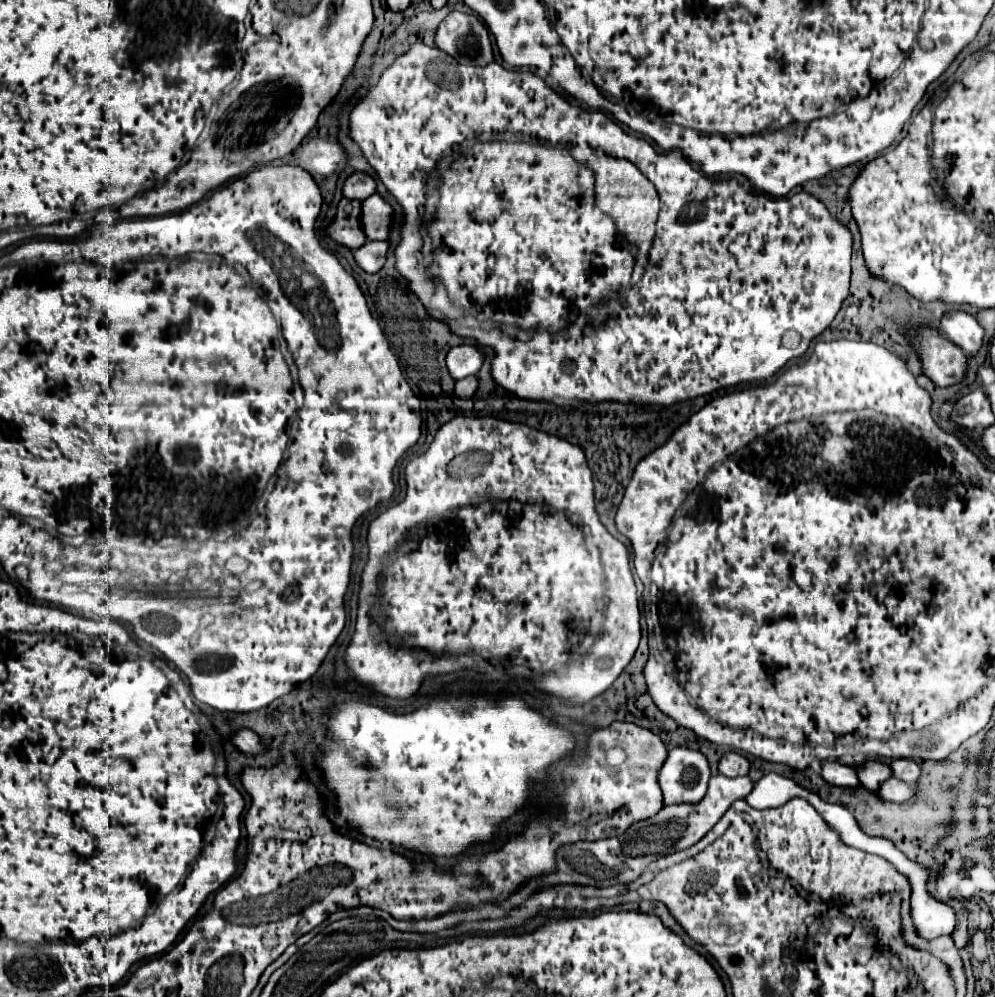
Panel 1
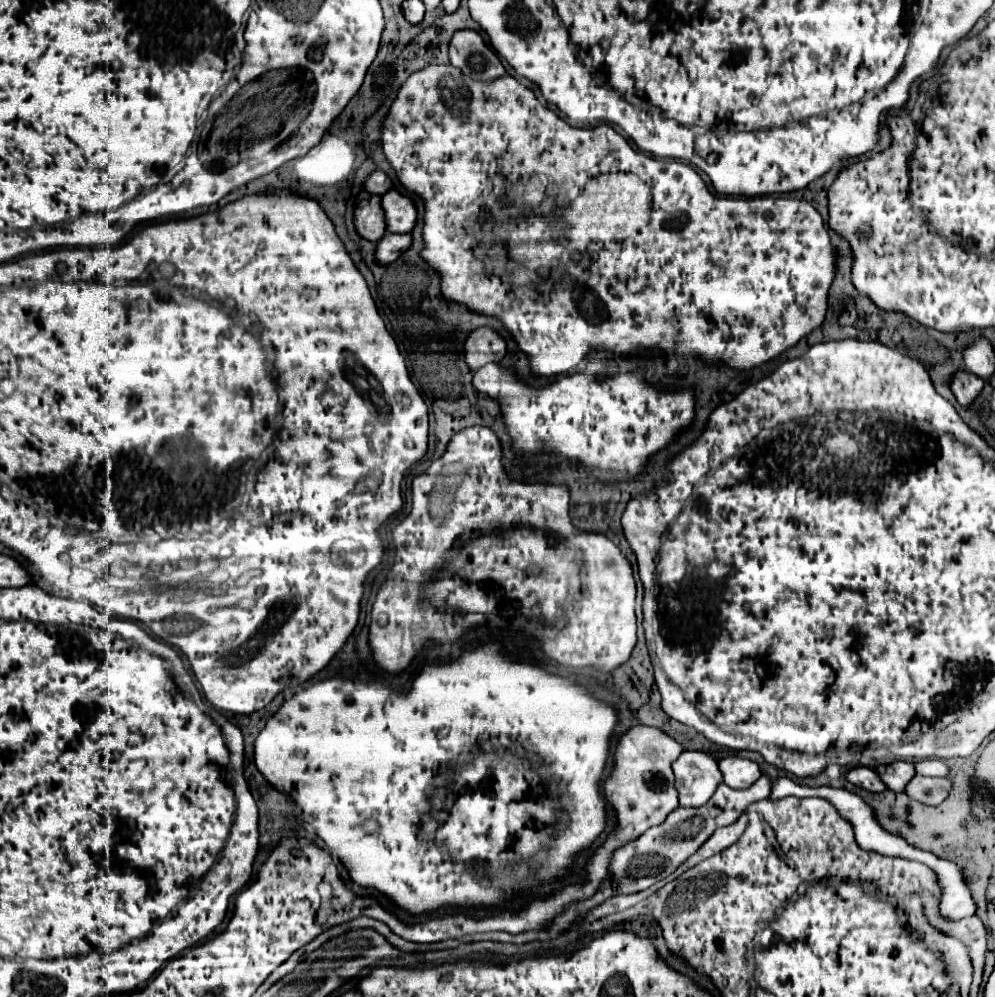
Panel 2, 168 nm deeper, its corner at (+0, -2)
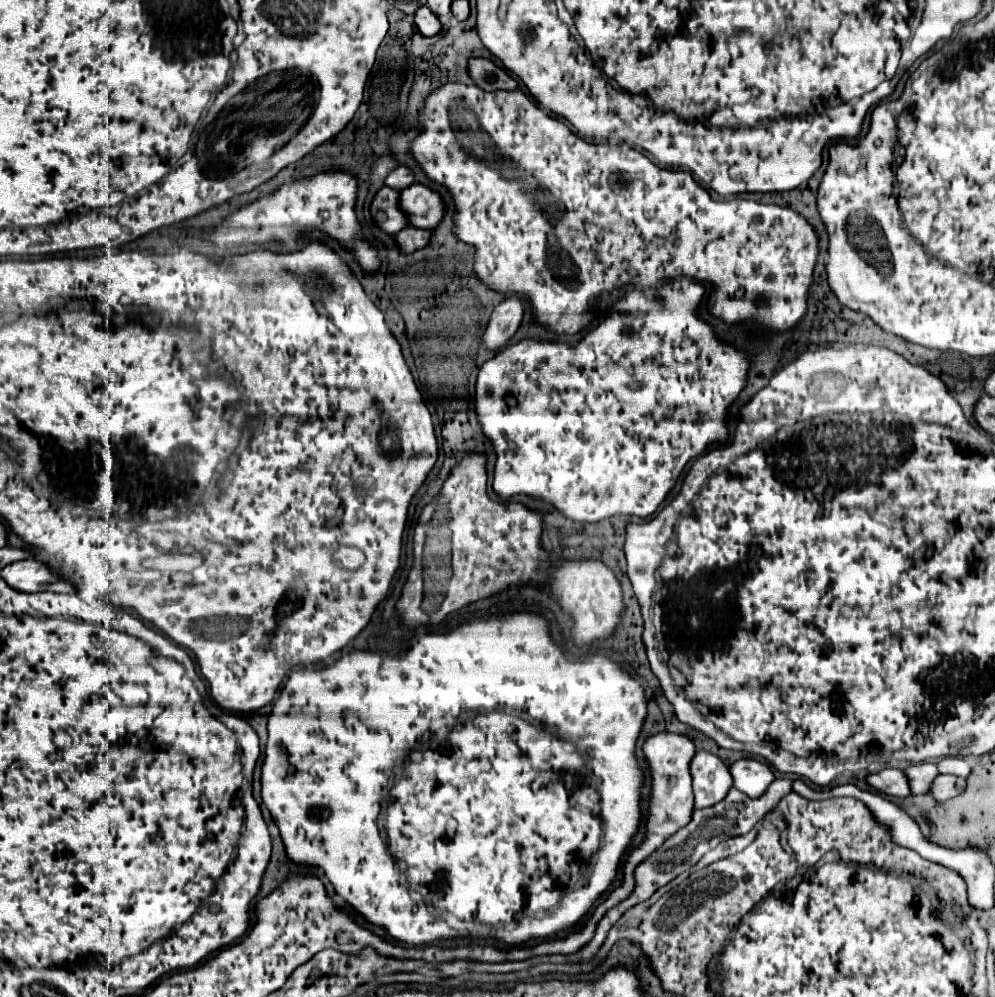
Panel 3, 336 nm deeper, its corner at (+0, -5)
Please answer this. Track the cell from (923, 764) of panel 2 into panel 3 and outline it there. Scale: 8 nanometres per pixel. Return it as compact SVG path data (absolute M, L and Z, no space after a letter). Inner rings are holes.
M942 757L938 761L938 769L940 773L948 773L948 775L956 775L956 777L968 777L972 767L968 761L964 761L962 757Z

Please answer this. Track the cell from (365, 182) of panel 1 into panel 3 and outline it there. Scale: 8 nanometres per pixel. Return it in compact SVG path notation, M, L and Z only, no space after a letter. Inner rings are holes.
M396 167L384 179L384 185L388 185L390 189L396 189L396 191L402 191L404 187L408 187L412 183L414 183L414 177L412 177L412 173L406 167Z

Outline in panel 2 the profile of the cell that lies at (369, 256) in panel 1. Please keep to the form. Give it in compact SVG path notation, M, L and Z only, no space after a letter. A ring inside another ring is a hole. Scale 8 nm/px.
M388 232L380 242L376 250L376 258L380 264L390 264L394 262L404 250L412 246L412 234L392 234Z

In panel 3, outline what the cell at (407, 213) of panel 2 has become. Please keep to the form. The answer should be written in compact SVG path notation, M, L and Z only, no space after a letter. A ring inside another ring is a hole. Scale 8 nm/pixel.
M418 183L400 191L398 205L408 217L408 225L418 229L434 229L444 217L444 203L440 195Z

